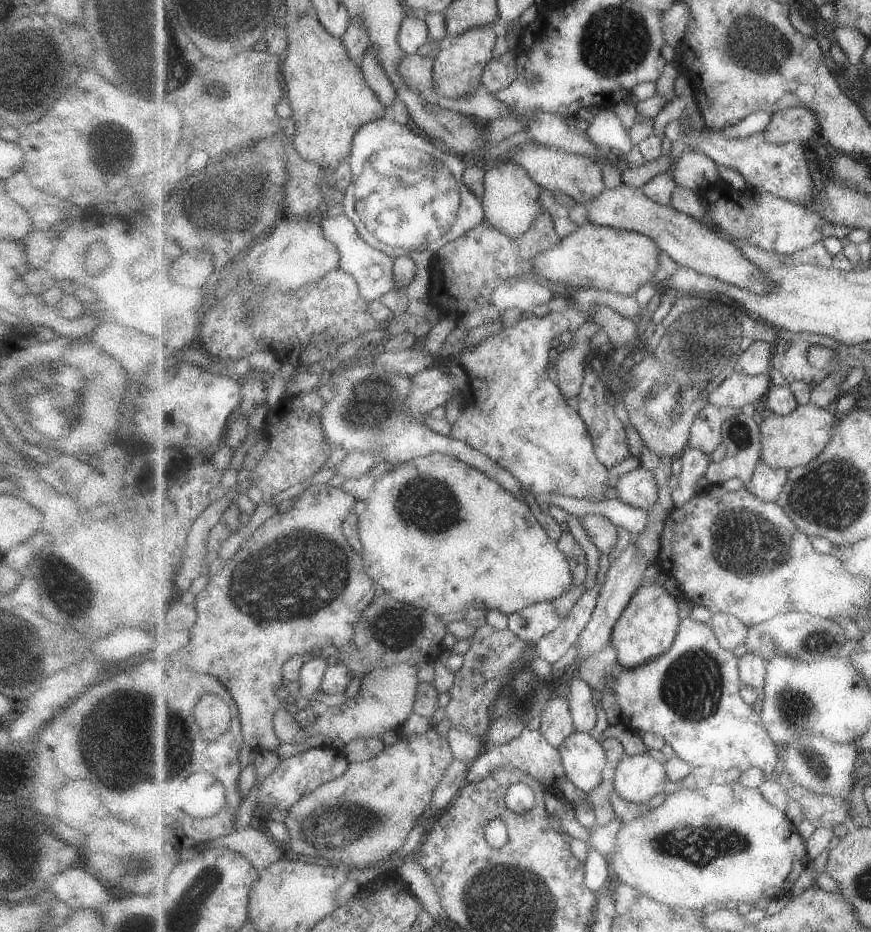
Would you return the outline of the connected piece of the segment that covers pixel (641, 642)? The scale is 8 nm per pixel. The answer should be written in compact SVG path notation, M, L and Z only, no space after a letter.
M646 580L631 598L631 602L617 621L612 632L612 642L617 652L617 662L630 669L652 661L670 649L680 630L679 602L670 585Z

